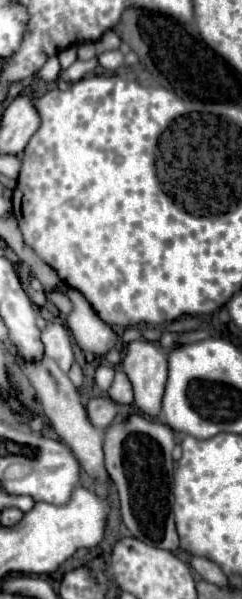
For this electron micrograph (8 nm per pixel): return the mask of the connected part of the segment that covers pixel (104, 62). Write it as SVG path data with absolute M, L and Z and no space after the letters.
M113 50L113 52L103 52L99 54L99 64L107 70L117 70L123 64L123 52L121 50Z

